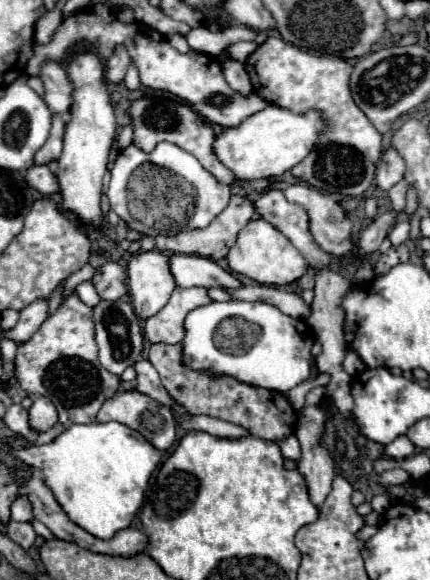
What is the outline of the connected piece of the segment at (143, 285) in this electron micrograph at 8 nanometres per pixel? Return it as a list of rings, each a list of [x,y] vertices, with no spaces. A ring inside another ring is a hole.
[[[162,251],[138,253],[128,263],[128,291],[140,319],[158,313],[176,287],[170,273],[170,257]]]

